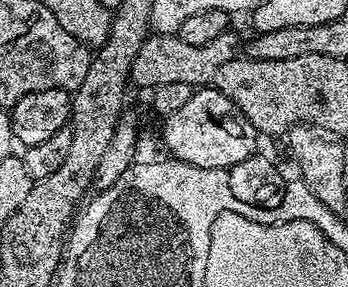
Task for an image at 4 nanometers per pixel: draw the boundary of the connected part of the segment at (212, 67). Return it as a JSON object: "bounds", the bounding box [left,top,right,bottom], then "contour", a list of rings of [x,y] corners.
{"bounds":[131,30,240,90],"contour":[[[229,30],[218,34],[218,38],[214,38],[214,42],[206,42],[206,46],[189,46],[187,42],[182,42],[182,38],[178,34],[171,36],[161,36],[159,34],[149,35],[146,42],[142,42],[142,50],[138,50],[138,58],[134,58],[132,63],[131,83],[136,84],[145,90],[151,90],[162,86],[166,82],[186,82],[193,86],[208,86],[215,81],[218,70],[221,66],[226,66],[226,62],[237,59],[238,52],[236,47],[239,46],[240,40],[234,34],[235,31]]]}

